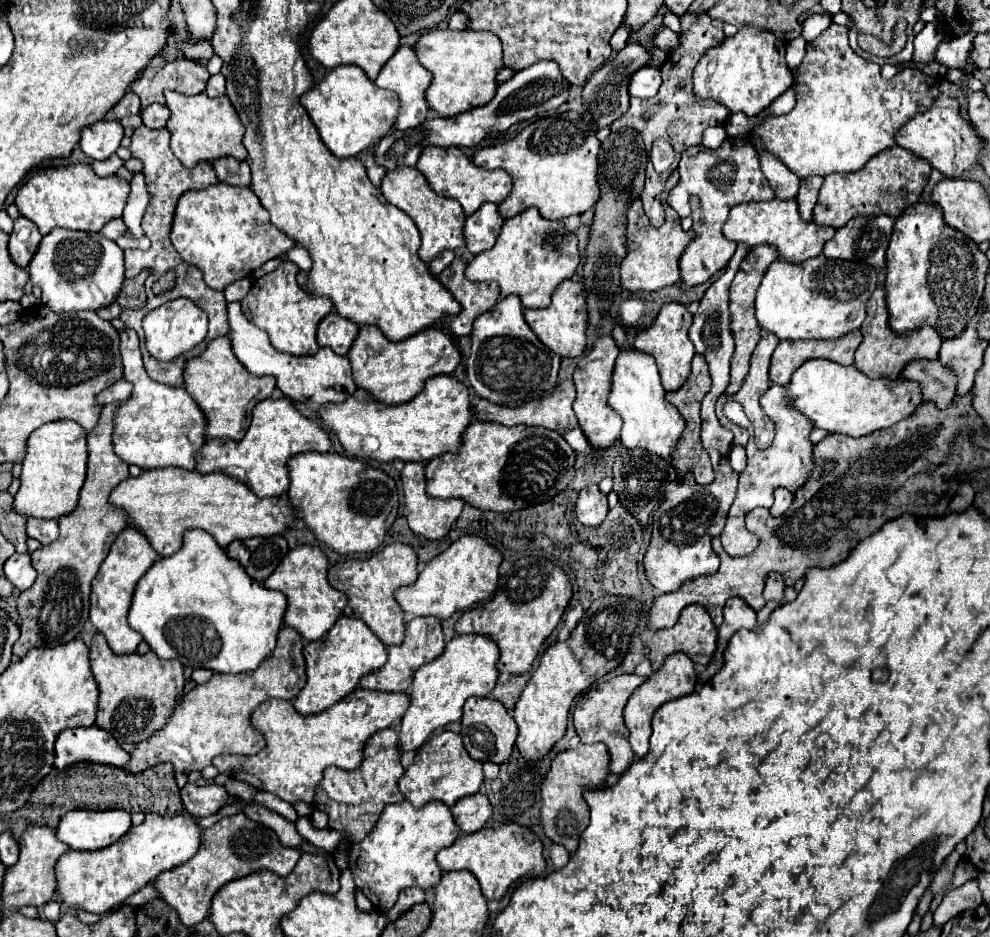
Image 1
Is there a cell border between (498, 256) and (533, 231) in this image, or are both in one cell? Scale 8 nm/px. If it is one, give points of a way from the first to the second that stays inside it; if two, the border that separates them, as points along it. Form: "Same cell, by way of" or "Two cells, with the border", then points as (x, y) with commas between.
Same cell, by way of (505, 261)

